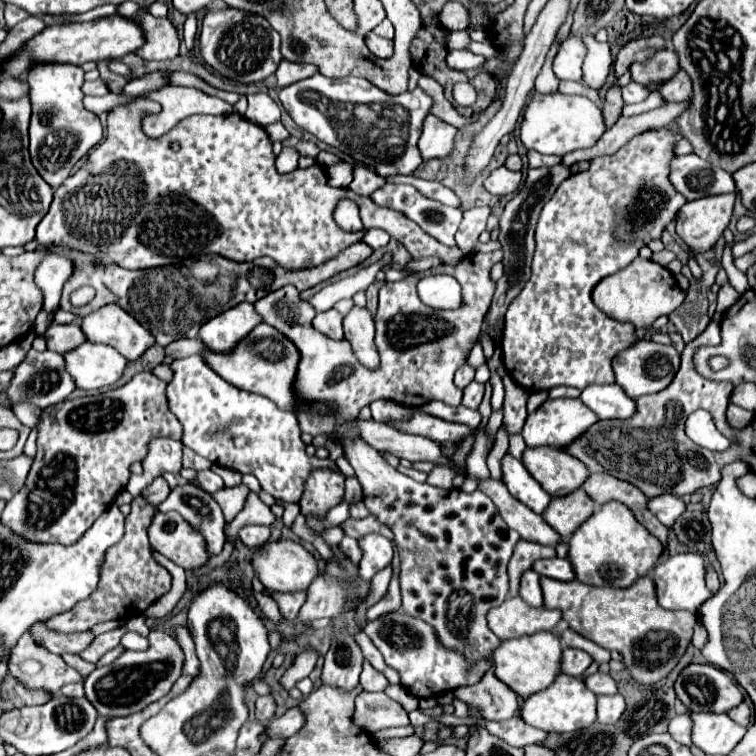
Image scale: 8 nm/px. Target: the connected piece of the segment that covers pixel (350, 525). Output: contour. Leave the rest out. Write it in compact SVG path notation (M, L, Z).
M371 515L365 517L365 519L347 519L347 521L343 521L339 527L343 529L345 535L355 537L355 539L359 539L359 537L363 537L363 535L367 535L367 533L381 533L383 537L393 539L391 529L389 529L387 525L375 521L375 517L371 517Z

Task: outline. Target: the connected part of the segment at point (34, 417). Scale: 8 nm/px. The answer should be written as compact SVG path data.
M19 403L13 407L13 413L19 417L19 421L27 427L35 427L39 425L39 417L41 417L41 409L31 405L31 403Z

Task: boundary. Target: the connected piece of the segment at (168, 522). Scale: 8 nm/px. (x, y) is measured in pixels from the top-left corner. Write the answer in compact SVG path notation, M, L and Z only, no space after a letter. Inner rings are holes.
M155 513L149 525L151 549L165 555L183 569L203 567L207 551L201 533L197 533L179 513Z

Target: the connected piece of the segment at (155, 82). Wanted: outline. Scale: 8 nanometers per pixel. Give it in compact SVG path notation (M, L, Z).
M147 73L143 77L137 77L137 79L131 79L123 93L125 95L141 95L145 91L151 91L151 89L159 89L163 85L167 85L167 73Z

